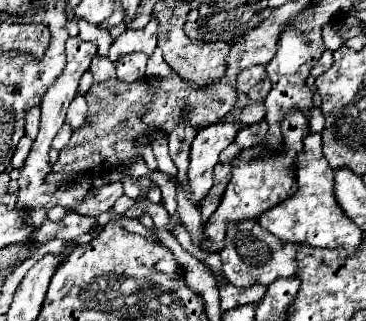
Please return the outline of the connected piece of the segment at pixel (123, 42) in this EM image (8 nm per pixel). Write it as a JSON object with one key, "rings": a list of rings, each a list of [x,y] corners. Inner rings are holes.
{"rings":[[[151,19],[149,25],[141,31],[131,31],[127,29],[123,35],[119,35],[117,39],[113,39],[107,57],[117,63],[121,57],[125,57],[127,53],[137,53],[143,51],[145,55],[153,55],[153,49],[157,47],[157,19]]]}

